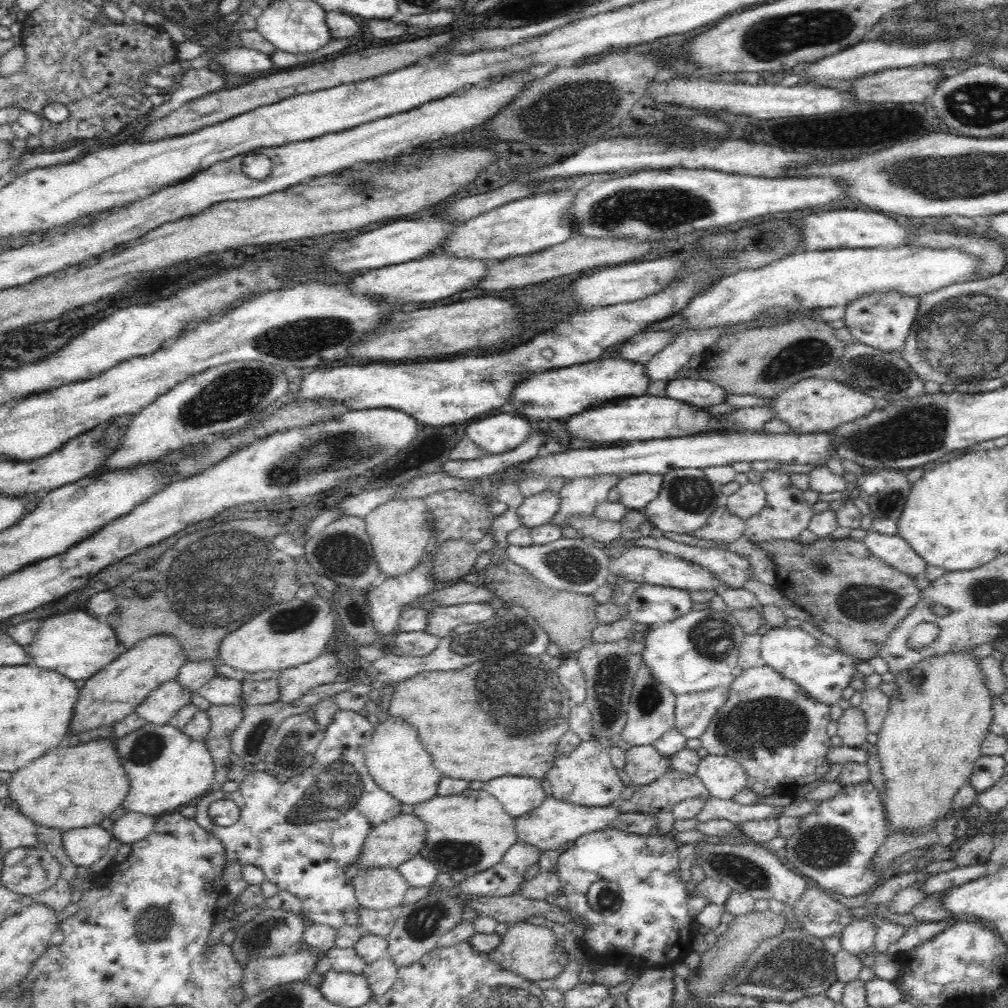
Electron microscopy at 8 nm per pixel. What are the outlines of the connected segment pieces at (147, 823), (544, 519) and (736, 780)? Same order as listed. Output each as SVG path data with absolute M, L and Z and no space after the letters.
M126 811L124 815L114 821L110 831L114 839L120 843L132 844L146 838L152 832L156 817Z
M545 491L525 498L522 505L517 508L516 513L520 519L520 525L532 529L549 523L559 507L559 494Z
M708 754L700 759L695 775L708 789L710 796L730 799L746 786L746 771L728 756Z

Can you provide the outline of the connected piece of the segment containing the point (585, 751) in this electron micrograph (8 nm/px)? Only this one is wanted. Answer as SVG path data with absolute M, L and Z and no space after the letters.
M595 738L581 741L572 752L555 757L547 778L552 784L554 798L582 806L608 806L621 796L625 786L616 774L608 746Z

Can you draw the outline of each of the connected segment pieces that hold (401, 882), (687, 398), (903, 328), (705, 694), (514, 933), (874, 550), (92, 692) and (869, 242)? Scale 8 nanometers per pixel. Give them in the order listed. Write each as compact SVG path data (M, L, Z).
M374 867L360 869L354 878L354 894L360 907L370 910L386 910L402 905L408 883L397 868Z
M678 377L666 381L665 396L697 407L718 404L725 390L712 381Z
M896 291L862 295L844 307L845 327L853 336L853 340L884 352L897 353L902 349L914 322L918 300L919 297L902 295Z
M720 685L710 690L675 696L675 728L686 738L699 738L712 721L714 712L726 700L728 687Z
M518 922L510 924L506 934L502 936L502 943L490 953L486 953L489 960L496 962L503 970L514 972L526 980L540 983L547 978L556 978L564 966L568 963L567 953L557 952L555 944L556 936L548 925L534 926L529 922Z
M870 530L866 532L863 543L874 556L899 572L911 578L923 576L926 561L900 535L888 536Z
M168 635L149 636L133 647L122 652L102 670L91 676L79 692L78 702L74 704L74 714L70 722L70 732L76 734L106 725L113 725L144 702L146 696L161 684L174 680L182 664L187 660L182 653L180 641Z
M830 210L820 214L810 214L801 219L803 250L832 250L832 248L876 248L897 247L909 244L915 235L908 226L898 224L894 218L888 218L882 212L870 210Z

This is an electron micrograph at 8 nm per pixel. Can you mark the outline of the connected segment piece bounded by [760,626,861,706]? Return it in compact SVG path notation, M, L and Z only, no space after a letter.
M771 627L760 638L760 654L763 664L780 673L782 678L792 680L806 691L810 698L830 706L842 703L842 690L848 681L858 675L856 664L861 659L854 655L836 652L813 638L800 627Z

